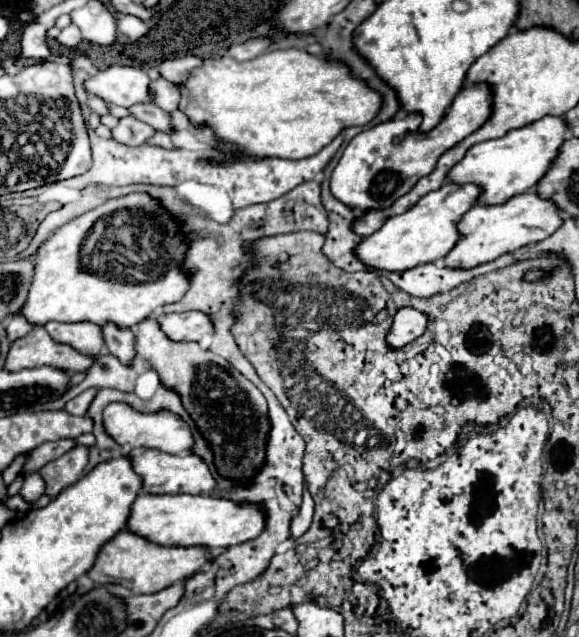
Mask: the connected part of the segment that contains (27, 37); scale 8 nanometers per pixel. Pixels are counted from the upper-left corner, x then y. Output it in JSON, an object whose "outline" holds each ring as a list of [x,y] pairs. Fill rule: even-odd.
{"outline":[[[36,24],[26,26],[26,30],[22,34],[22,56],[46,60],[46,58],[50,58],[50,54],[52,52],[46,44],[46,30],[38,30]]]}

